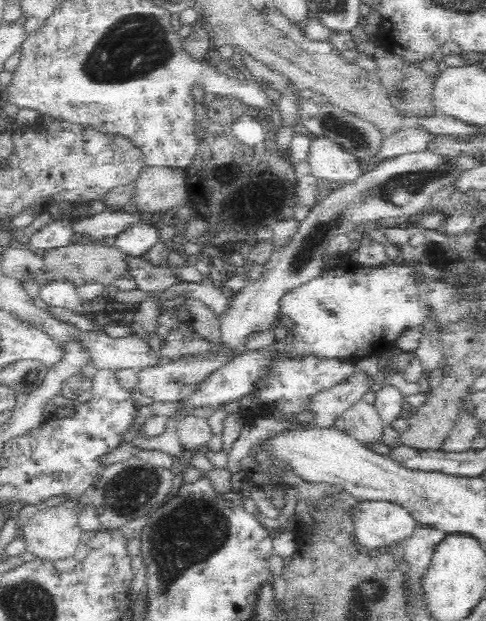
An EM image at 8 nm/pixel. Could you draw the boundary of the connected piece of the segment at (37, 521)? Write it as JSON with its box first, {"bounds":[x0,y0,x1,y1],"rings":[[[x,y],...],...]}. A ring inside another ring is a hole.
{"bounds":[22,506,81,562],"rings":[[[72,506],[46,508],[36,513],[22,529],[25,549],[49,562],[74,556],[81,543],[78,514]]]}

